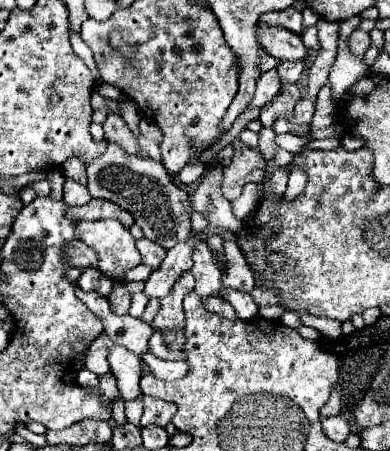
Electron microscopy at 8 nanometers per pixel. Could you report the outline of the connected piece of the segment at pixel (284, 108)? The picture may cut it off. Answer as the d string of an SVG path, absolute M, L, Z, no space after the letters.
M282 84L282 94L268 106L262 110L260 114L260 122L264 126L272 126L278 118L288 118L294 112L296 106L296 98L300 98L300 88L294 84Z

